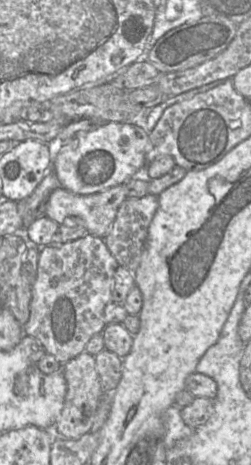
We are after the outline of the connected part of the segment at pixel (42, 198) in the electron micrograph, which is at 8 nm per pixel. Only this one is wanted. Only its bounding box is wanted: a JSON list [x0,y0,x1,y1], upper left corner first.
[17,168,61,229]

